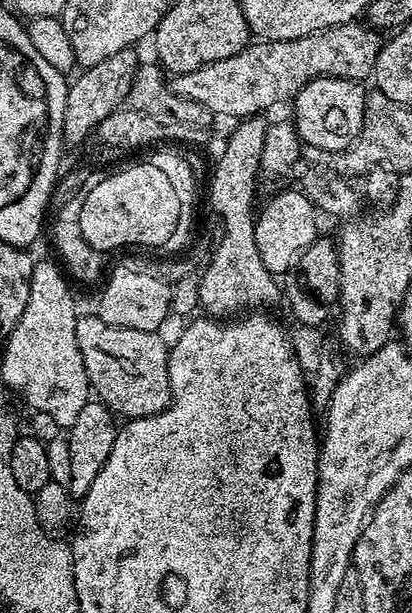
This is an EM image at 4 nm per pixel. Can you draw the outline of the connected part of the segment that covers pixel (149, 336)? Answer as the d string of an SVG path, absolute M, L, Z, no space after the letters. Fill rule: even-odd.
M96 314L78 315L75 326L75 342L79 342L79 354L83 356L83 366L87 370L89 387L95 393L96 399L109 407L114 417L126 421L138 420L144 416L154 416L169 406L173 391L169 385L169 349L160 331L131 330L127 326L111 326L103 322Z

